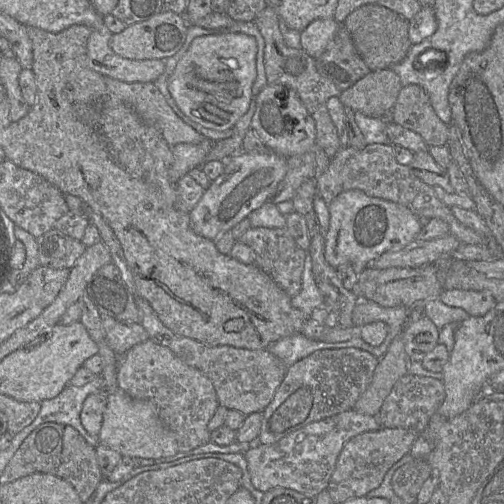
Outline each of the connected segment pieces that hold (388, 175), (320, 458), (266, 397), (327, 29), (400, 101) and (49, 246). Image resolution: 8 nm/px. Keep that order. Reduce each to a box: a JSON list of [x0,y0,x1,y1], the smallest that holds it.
[[315,144,485,245],[244,409,382,498],[135,296,286,416],[300,18,340,59],[390,84,449,147],[37,228,86,269]]

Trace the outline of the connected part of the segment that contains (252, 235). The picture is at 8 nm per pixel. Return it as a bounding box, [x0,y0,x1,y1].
[237,227,307,298]

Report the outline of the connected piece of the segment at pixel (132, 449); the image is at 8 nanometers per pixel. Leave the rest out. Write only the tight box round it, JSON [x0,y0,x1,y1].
[98,388,179,459]

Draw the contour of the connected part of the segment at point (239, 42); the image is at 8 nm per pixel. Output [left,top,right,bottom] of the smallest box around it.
[168,33,256,130]

